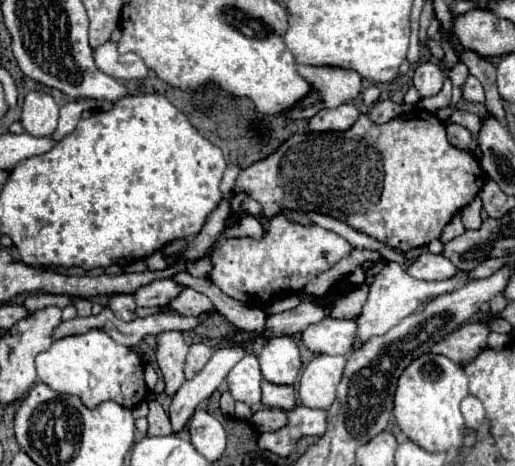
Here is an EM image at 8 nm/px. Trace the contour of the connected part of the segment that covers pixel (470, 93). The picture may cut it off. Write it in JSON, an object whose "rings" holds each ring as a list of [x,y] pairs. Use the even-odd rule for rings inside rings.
{"rings":[[[473,75],[467,77],[465,85],[463,85],[463,97],[467,101],[477,101],[477,103],[485,103],[485,93],[483,93],[483,87],[479,83],[479,79],[475,79]]]}

